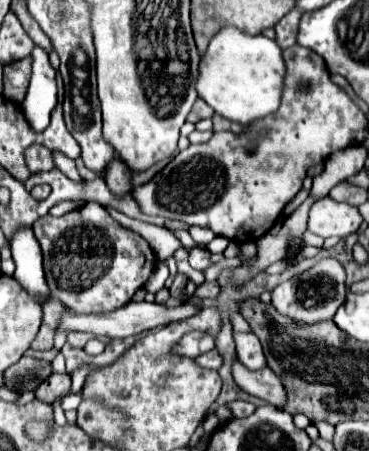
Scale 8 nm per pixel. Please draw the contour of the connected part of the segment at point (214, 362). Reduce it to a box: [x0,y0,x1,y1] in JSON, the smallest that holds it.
[195,350,223,370]

